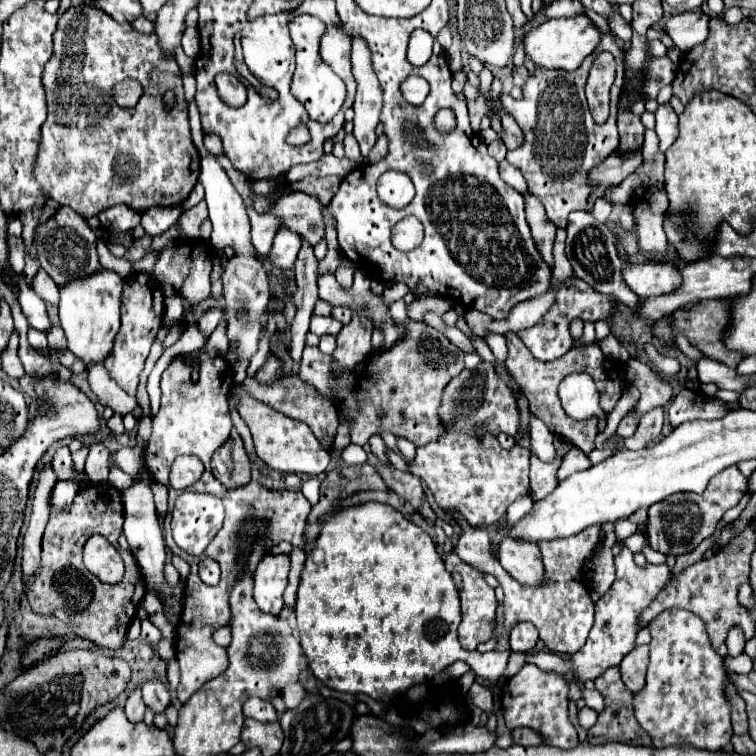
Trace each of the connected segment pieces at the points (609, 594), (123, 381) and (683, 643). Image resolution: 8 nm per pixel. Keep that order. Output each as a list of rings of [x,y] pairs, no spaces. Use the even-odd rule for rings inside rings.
[[[621,546],[621,554],[615,556],[615,568],[617,568],[617,578],[613,586],[595,604],[595,624],[589,632],[585,646],[577,654],[569,656],[569,660],[565,660],[567,670],[574,674],[569,688],[569,700],[579,700],[582,697],[583,682],[595,680],[611,666],[619,666],[621,658],[625,658],[625,654],[633,650],[635,636],[637,636],[637,618],[641,610],[655,600],[655,596],[665,588],[669,580],[669,568],[665,564],[661,566],[649,564],[645,568],[639,568],[633,562],[633,552],[625,546]]]
[[[133,272],[131,276],[125,278],[121,298],[123,298],[123,302],[121,302],[121,330],[115,338],[111,358],[105,360],[105,368],[109,370],[111,378],[129,396],[135,396],[137,384],[139,384],[139,372],[143,370],[143,364],[145,364],[145,360],[149,356],[149,350],[151,350],[151,344],[157,338],[157,332],[161,328],[165,296],[163,296],[161,284],[157,284],[157,280],[151,274]]]
[[[667,608],[657,614],[651,624],[651,664],[647,670],[647,684],[633,698],[633,712],[641,728],[651,736],[655,748],[665,748],[673,744],[693,744],[703,750],[721,750],[723,744],[731,740],[731,718],[729,718],[729,702],[725,698],[725,668],[723,658],[713,650],[709,636],[705,632],[705,624],[689,610]]]

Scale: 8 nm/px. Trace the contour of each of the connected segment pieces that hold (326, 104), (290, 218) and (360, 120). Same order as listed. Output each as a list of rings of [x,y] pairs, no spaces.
[[[297,16],[289,24],[289,30],[291,30],[291,40],[297,48],[297,70],[293,76],[291,92],[301,100],[301,104],[307,108],[313,120],[327,123],[341,110],[346,98],[346,86],[319,54],[319,42],[321,36],[325,34],[325,24],[311,16]]]
[[[293,192],[275,202],[273,214],[283,218],[283,226],[301,234],[311,246],[321,242],[325,236],[325,226],[321,220],[321,202],[317,196],[303,192]]]
[[[361,38],[353,40],[351,62],[353,62],[353,76],[357,80],[357,96],[355,96],[355,104],[353,104],[353,110],[355,110],[353,134],[359,142],[361,154],[365,158],[377,140],[375,128],[379,124],[379,112],[381,112],[383,98],[381,98],[381,86],[371,68],[369,48],[365,46],[365,42]]]

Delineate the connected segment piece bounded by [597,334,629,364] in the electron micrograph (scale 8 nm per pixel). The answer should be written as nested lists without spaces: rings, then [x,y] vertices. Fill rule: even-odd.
[[[609,334],[603,342],[597,342],[597,344],[599,344],[599,348],[603,350],[603,354],[607,358],[615,358],[615,360],[619,360],[623,364],[629,360],[629,352],[619,344],[619,340],[615,340],[613,334]]]

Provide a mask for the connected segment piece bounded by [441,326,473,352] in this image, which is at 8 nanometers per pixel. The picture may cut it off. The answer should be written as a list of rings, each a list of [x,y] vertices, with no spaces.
[[[447,326],[447,328],[441,330],[441,332],[443,332],[443,336],[445,336],[449,342],[453,342],[455,346],[459,346],[463,352],[473,352],[473,346],[471,346],[469,338],[467,338],[461,330],[457,330],[457,328],[453,328],[453,326]]]

